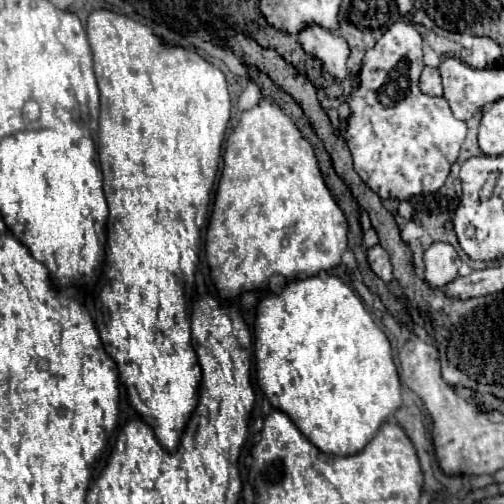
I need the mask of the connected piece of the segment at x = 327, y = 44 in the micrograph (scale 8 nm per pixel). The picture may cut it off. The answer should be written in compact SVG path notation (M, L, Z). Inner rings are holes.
M309 24L307 28L303 28L299 32L297 40L305 52L323 60L325 70L331 76L335 76L337 80L345 80L345 76L349 74L349 68L347 68L349 44L347 44L347 40L343 40L337 32L327 30L319 24Z

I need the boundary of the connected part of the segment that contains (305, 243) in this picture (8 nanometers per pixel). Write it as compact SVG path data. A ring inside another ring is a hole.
M261 100L255 108L243 112L239 126L227 138L227 156L223 154L223 172L221 172L221 180L219 180L215 202L213 202L213 214L211 214L209 226L207 226L205 250L207 250L209 268L211 268L211 280L223 298L235 298L243 290L265 288L269 276L273 276L273 274L283 274L287 278L307 278L307 276L313 276L317 272L327 272L339 264L339 260L341 260L339 252L347 250L347 220L323 182L323 176L321 176L319 164L317 164L317 156L315 156L311 144L307 140L303 140L301 132L293 124L293 120L289 116L285 116L283 110L273 100Z

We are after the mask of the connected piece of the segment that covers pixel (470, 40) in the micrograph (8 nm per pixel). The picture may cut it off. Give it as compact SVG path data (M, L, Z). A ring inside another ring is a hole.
M462 34L461 60L473 68L487 68L501 58L501 46L485 36Z

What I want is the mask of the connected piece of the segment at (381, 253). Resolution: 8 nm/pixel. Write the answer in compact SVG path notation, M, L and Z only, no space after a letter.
M373 246L369 248L369 266L371 270L383 280L383 282L391 282L393 280L393 268L391 268L391 262L389 262L389 256L387 252L381 248L381 246Z

